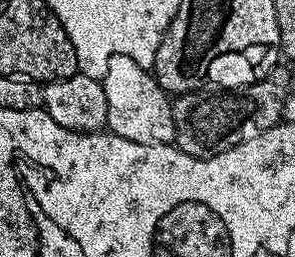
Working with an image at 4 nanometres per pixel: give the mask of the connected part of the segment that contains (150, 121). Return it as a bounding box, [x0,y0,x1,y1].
[103,56,179,144]

